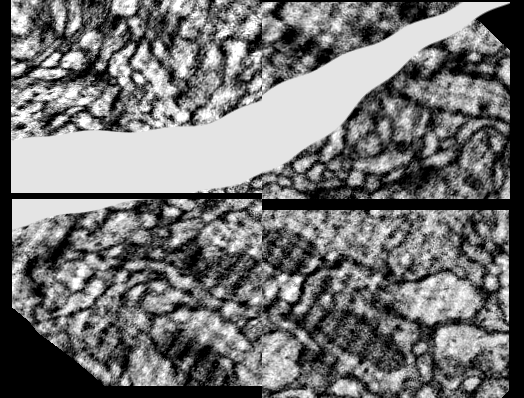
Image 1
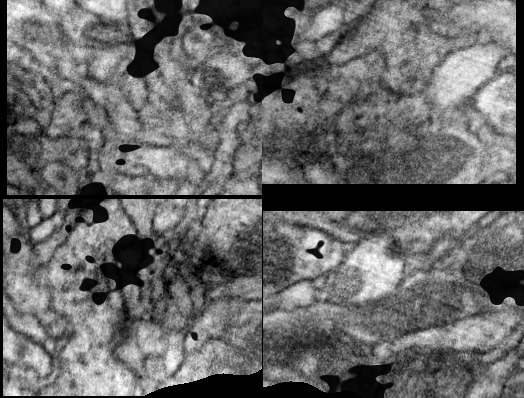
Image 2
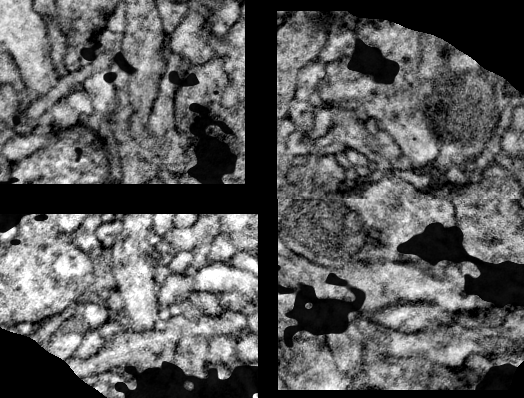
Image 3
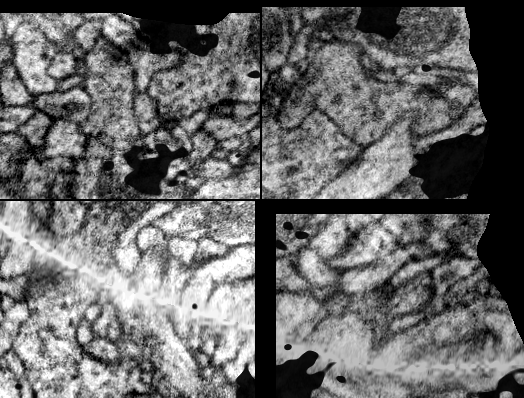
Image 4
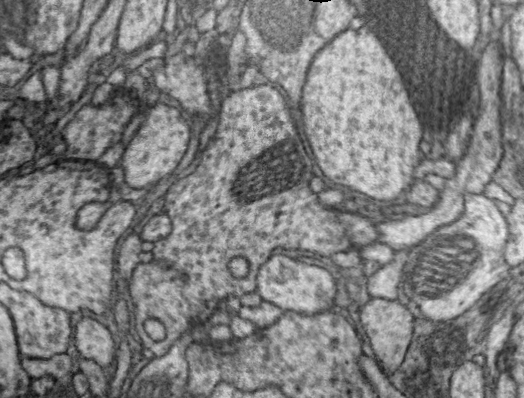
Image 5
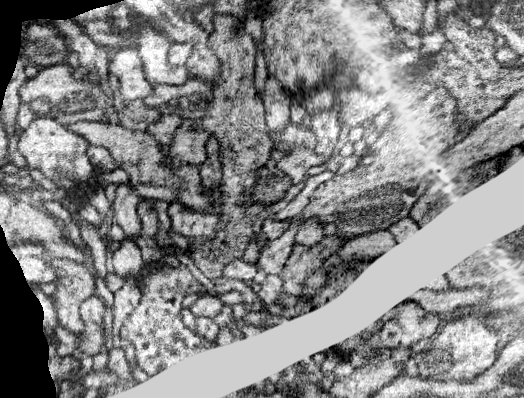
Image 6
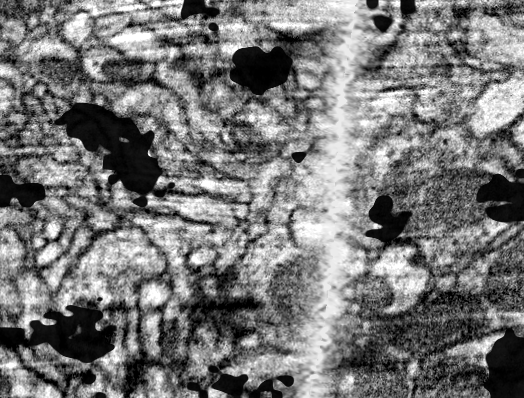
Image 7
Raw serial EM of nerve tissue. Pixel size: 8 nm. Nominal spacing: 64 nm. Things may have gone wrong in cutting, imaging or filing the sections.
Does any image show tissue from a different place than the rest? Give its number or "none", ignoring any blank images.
5

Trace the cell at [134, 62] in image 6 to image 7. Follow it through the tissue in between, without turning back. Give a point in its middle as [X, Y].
[78, 30]

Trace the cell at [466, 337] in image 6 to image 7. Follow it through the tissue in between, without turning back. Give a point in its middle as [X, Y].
[397, 282]

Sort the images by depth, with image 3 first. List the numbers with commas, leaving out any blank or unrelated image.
3, 4, 6, 1, 2, 7

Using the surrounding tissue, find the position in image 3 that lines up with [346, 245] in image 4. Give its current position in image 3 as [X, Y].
[377, 299]

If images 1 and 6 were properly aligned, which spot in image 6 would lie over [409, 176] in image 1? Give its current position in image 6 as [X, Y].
[413, 68]

